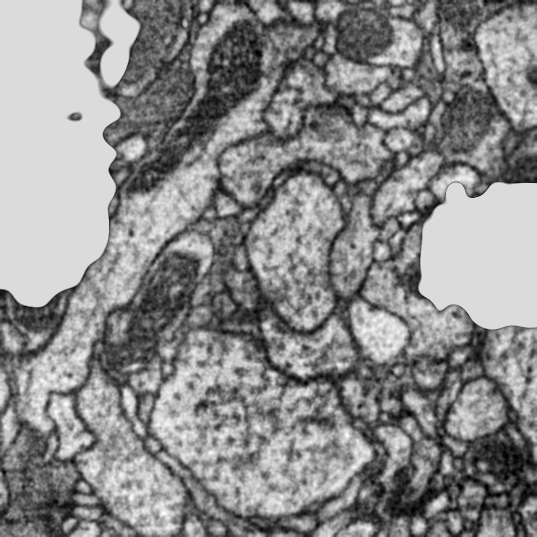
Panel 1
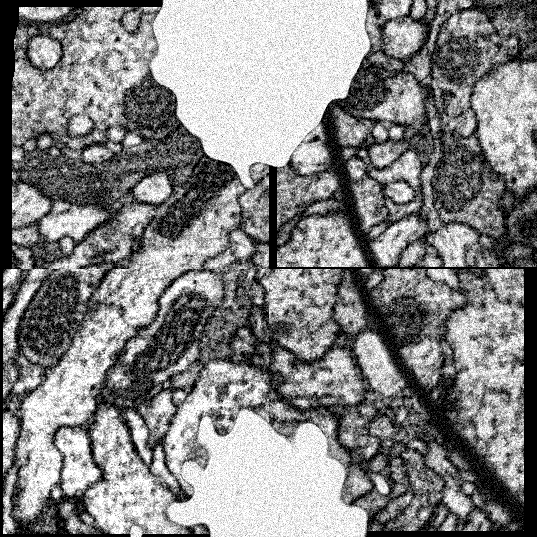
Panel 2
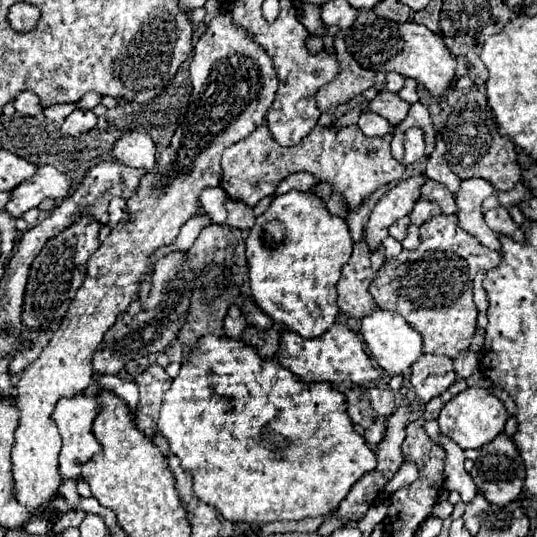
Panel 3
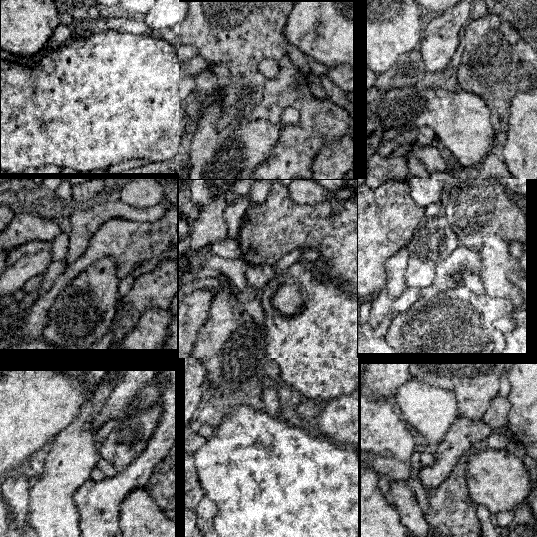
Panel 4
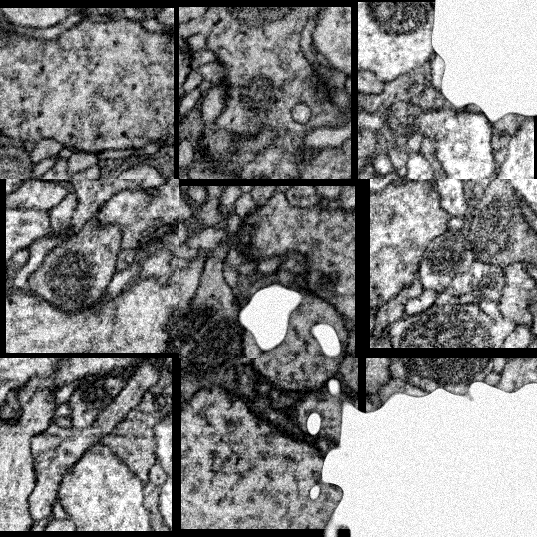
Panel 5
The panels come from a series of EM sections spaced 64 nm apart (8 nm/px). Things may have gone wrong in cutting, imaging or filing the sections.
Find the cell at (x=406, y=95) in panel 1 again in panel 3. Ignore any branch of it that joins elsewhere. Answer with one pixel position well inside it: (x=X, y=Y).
(x=387, y=105)

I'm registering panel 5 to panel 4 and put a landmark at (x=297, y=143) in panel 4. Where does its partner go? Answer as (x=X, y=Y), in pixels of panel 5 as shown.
(x=304, y=146)

